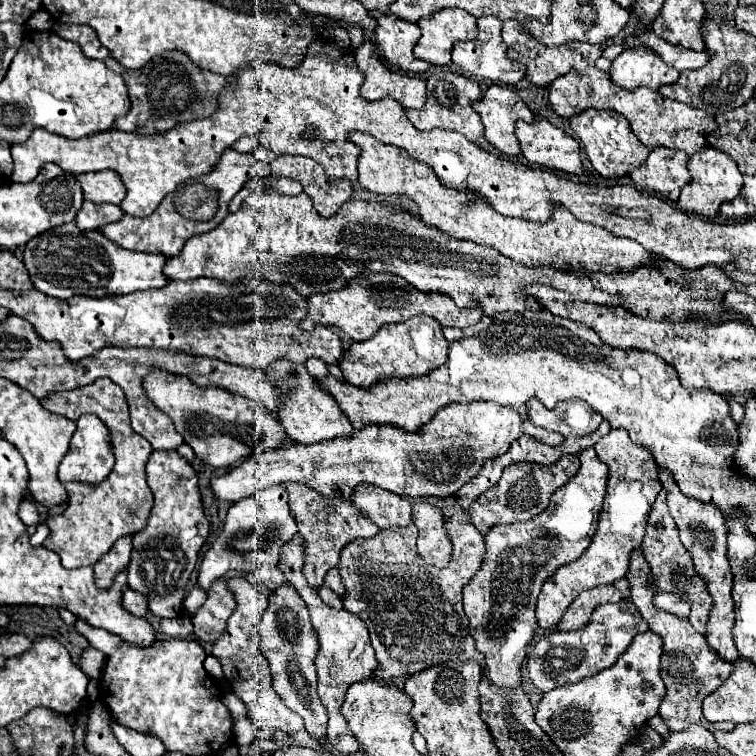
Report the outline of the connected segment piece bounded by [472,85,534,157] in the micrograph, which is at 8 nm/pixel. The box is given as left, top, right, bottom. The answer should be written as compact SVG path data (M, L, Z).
M490 85L488 91L476 101L474 111L484 123L484 137L504 155L520 155L520 143L514 135L514 125L518 119L532 123L534 115L526 103L512 89L504 85Z

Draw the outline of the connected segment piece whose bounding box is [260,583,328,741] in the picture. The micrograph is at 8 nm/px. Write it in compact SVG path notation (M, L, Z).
M288 583L278 587L268 597L270 607L260 621L260 637L262 637L262 655L268 659L270 675L272 675L272 687L284 701L288 709L298 713L304 719L306 731L314 739L326 737L326 725L328 725L328 713L318 697L318 677L314 659L318 655L318 635L314 633L314 627L310 623L308 607L302 601L302 597L296 593L296 589Z

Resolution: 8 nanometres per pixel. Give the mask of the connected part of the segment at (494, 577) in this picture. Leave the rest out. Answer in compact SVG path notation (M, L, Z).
M592 447L580 453L580 463L582 463L580 471L568 481L568 485L554 491L554 495L550 497L548 509L544 509L538 517L524 523L500 523L500 525L494 525L490 533L484 535L486 553L484 553L482 567L464 587L464 611L470 621L476 649L486 657L486 665L488 665L488 669L484 671L484 677L490 679L496 687L520 685L520 667L528 655L528 645L532 643L538 631L534 609L536 609L536 599L540 595L540 589L544 581L558 567L576 561L584 553L584 549L590 545L592 535L596 533L598 515L602 511L602 499L604 499L606 481L608 481L608 469Z

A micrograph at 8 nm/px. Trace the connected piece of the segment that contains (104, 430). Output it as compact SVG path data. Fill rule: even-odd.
M82 415L76 421L76 433L72 437L70 443L70 451L66 453L66 457L60 463L58 469L58 479L62 483L68 481L80 481L80 483L88 483L88 485L98 485L102 483L112 467L114 467L114 455L112 455L112 445L110 445L110 431L108 427L96 417L96 415Z

